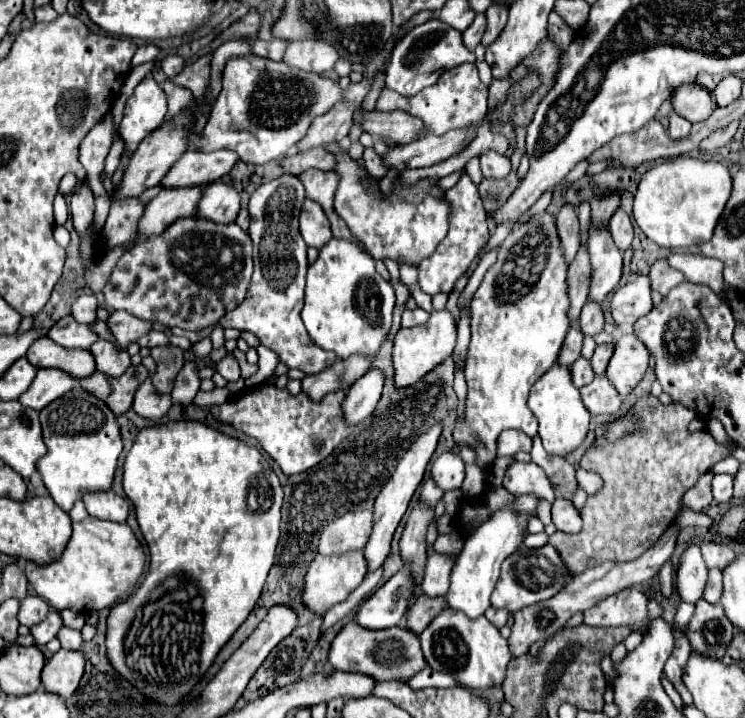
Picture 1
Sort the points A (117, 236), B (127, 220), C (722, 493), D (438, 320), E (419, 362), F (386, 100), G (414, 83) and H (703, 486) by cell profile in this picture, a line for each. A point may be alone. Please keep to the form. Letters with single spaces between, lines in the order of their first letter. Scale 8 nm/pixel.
A B
C
D E
F
G
H

